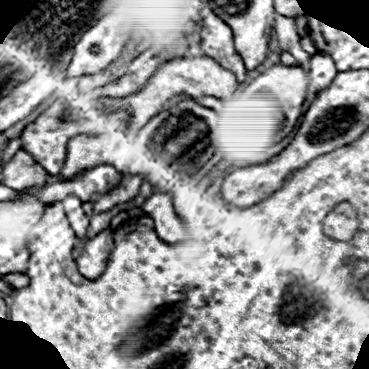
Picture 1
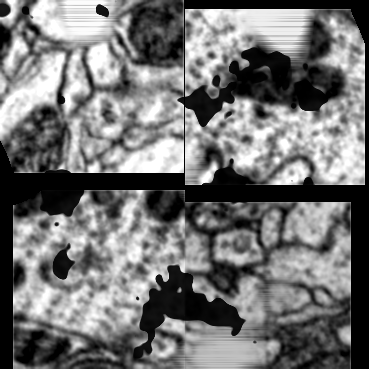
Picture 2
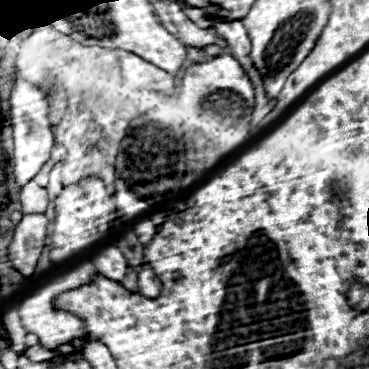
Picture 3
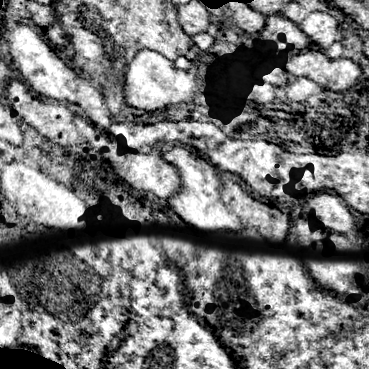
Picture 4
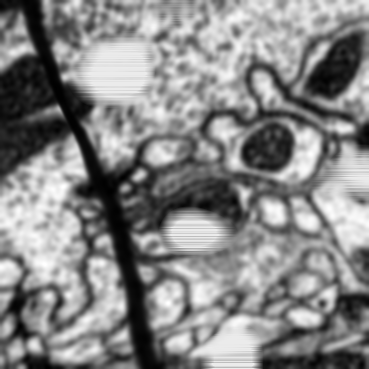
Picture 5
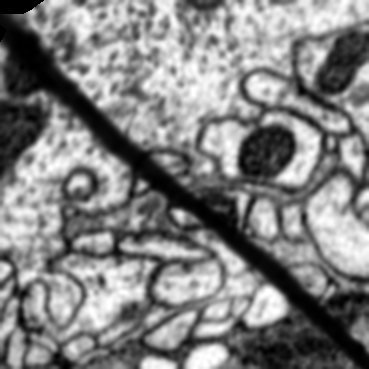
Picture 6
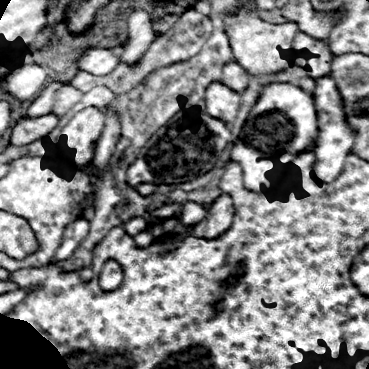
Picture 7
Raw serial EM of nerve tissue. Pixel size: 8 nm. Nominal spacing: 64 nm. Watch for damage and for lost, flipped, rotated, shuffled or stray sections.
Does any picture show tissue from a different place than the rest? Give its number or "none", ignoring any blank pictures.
4

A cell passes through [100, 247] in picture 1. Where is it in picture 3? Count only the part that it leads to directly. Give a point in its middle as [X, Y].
[148, 285]

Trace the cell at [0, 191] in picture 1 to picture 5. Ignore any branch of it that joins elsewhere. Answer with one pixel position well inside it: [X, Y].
[88, 349]

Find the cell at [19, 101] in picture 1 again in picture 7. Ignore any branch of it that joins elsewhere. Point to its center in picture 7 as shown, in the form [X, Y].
[25, 129]

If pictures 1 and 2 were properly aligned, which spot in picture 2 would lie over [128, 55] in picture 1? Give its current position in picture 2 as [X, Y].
[156, 135]

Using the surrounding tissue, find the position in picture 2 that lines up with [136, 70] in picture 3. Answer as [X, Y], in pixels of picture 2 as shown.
[75, 84]

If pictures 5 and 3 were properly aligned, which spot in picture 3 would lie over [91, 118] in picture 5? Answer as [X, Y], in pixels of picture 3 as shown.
[246, 227]

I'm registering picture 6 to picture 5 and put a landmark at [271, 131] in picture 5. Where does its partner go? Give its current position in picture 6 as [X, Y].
[271, 137]

